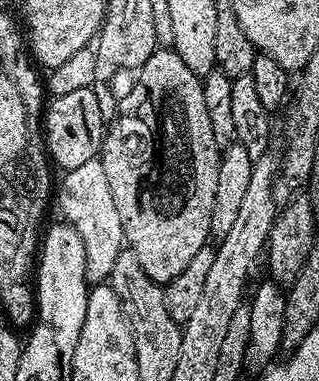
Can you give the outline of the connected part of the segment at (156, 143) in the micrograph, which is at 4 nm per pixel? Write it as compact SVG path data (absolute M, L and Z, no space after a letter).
M159 46L152 56L148 58L136 69L134 85L130 88L130 93L126 97L121 97L120 103L116 108L116 115L109 125L102 141L102 151L100 159L104 166L104 175L108 177L108 187L112 189L112 198L116 202L116 210L120 213L120 226L128 249L140 262L144 272L148 277L155 280L161 286L170 283L176 274L182 273L188 267L188 262L192 262L192 257L199 250L207 247L211 239L210 225L212 223L212 208L215 201L217 170L220 157L220 145L212 134L212 122L208 119L208 105L204 102L202 93L202 80L188 66L184 66L180 54L176 54L173 47Z

